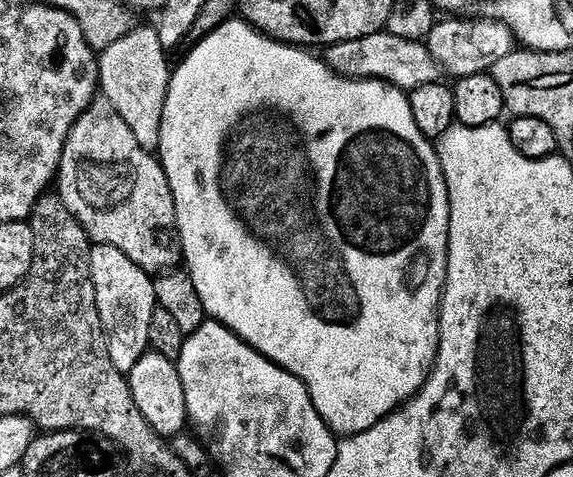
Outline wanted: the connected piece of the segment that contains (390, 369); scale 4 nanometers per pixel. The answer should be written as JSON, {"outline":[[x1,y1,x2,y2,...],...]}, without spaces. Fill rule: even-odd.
{"outline":[[236,17,232,23,221,24,212,35,205,36,188,53,187,60,179,68,177,66,174,68,171,84,167,90,165,109,163,110,157,158,163,164,163,171,167,174,167,180,173,193,175,225,179,233,181,255,185,260,185,270,190,275,193,285,201,297,204,312,214,322,222,323,228,331,239,336,254,351,259,352,259,354,271,360,272,363,276,363,278,367,282,367,290,375,296,375,307,387,311,403,315,406,315,411,323,419,323,422,331,428,336,436,346,437,357,433,365,433,365,429,373,429,373,425,377,425,391,412,398,411,427,382,427,377,430,375,431,368,435,362,435,354,439,351,439,300,444,280,447,277,447,234,449,233,449,213,451,210,449,209,445,177,439,164,438,150,433,146,432,140,426,139,421,133,421,129,417,129,417,121,413,121,410,98,400,91,398,87,393,87,389,83,382,83,379,79,348,79,347,76,339,75,331,70,322,58,314,59,311,55,314,54,294,45,280,43,278,39,268,39,262,31,256,31,250,23,242,18]]}

